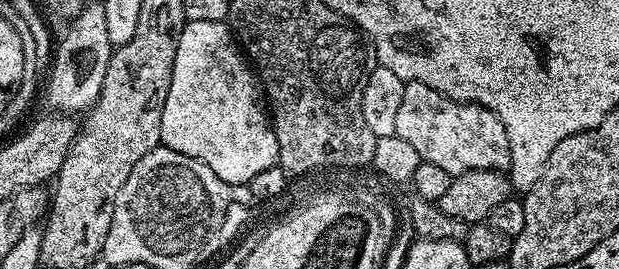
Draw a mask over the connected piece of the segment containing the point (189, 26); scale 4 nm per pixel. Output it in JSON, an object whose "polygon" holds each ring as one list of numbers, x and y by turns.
{"polygon":[[186,21,177,40,171,87,161,112,161,145,191,159,199,159,231,187,248,186,259,171,267,171,278,164,279,143,275,139,270,114,263,104,258,78,225,21]]}

